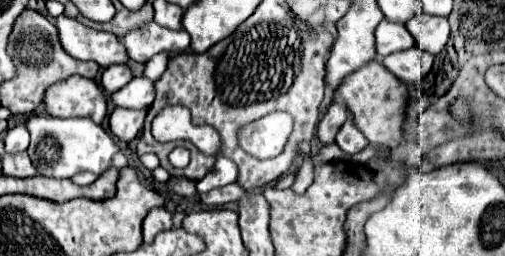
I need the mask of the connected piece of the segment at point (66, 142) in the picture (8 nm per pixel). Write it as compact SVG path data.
M32 115L26 121L30 133L28 155L34 161L40 175L46 177L74 177L80 171L92 171L102 175L112 161L112 155L118 153L118 145L100 125L90 119L56 119L50 115Z

